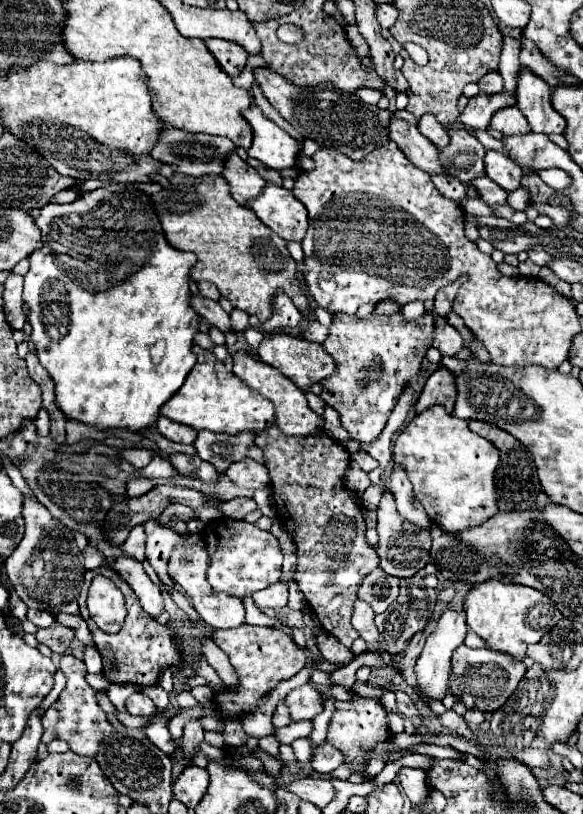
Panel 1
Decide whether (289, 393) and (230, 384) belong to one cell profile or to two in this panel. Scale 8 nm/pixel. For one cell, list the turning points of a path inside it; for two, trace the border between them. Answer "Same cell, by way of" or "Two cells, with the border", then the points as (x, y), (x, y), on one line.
Two cells, with the border (233, 371), (249, 388), (252, 388), (256, 393), (272, 402), (272, 407), (274, 407), (273, 424)

